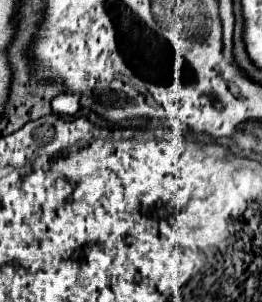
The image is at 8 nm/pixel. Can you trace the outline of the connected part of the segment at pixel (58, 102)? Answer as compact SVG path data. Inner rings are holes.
M61 93L51 101L55 115L75 115L79 111L79 95Z

